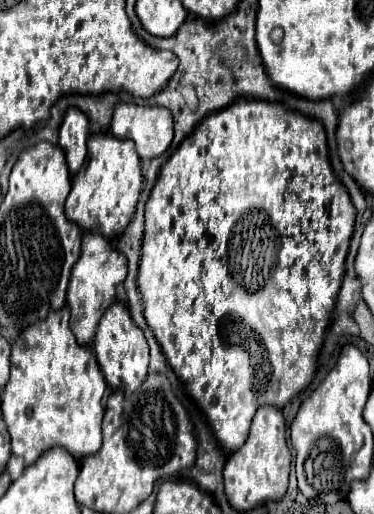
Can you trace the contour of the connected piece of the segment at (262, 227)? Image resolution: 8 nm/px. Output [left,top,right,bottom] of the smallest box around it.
[138,98,356,454]

